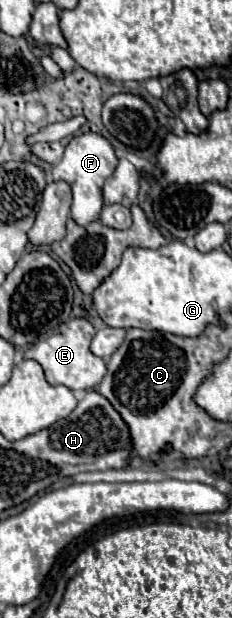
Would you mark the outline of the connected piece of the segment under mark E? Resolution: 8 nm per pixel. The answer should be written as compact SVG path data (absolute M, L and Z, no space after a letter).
M75 318L75 320L63 322L53 336L27 348L23 352L23 358L31 358L31 360L39 362L45 372L45 380L51 386L59 386L59 384L67 386L79 403L85 398L81 395L82 391L95 388L101 382L101 378L105 376L105 360L93 356L89 350L89 342L91 342L93 334L95 334L95 328L85 318Z

